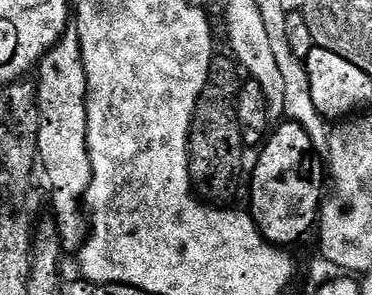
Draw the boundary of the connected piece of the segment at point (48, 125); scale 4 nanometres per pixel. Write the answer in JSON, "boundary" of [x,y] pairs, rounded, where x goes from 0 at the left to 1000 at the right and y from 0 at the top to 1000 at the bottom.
{"boundary":[[[185,98],[153,153],[121,180],[99,231],[105,315],[102,505],[97,529],[118,580],[142,695],[142,736],[180,858],[210,854],[237,793],[239,756],[212,719],[245,624],[245,536],[234,502],[234,251],[218,193],[210,102]]]}

